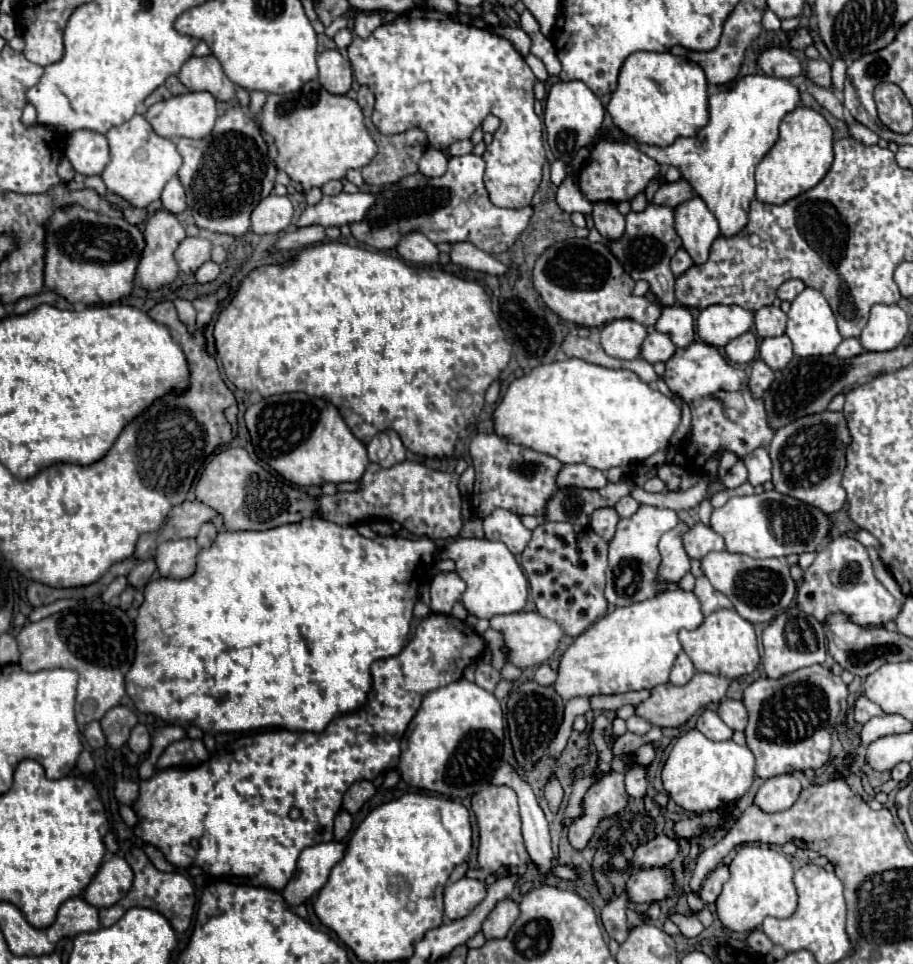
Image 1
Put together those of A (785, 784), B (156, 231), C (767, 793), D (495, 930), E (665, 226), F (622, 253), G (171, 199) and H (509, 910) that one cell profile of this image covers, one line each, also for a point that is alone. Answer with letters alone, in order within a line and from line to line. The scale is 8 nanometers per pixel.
A C
B
D H
E F
G

